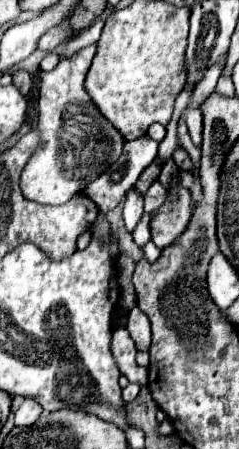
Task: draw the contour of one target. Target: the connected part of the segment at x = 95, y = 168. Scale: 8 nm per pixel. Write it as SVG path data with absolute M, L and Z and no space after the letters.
M95 44L69 60L61 60L51 72L39 70L39 134L41 142L21 174L23 196L39 204L65 204L79 194L97 174L103 174L123 150L121 132L101 116L85 90L85 76L95 56Z

